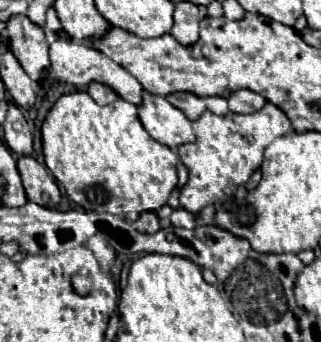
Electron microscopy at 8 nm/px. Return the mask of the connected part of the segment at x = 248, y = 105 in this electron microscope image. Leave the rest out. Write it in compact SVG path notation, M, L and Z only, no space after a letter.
M247 89L235 91L235 93L229 97L229 111L231 111L231 113L247 115L247 113L259 111L263 105L265 105L265 101L263 101L257 93L251 93L251 91L247 91Z

